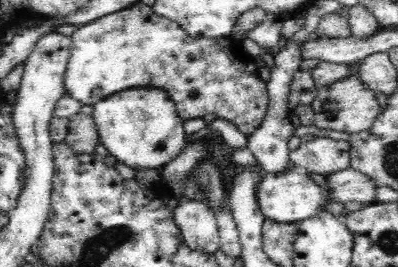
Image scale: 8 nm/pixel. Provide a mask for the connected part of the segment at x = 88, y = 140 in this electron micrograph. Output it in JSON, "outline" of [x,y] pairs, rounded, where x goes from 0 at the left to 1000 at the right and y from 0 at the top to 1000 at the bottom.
{"outline":[[[193,423],[176,438],[173,498],[161,528],[198,577],[236,573],[251,524],[234,431]]]}

